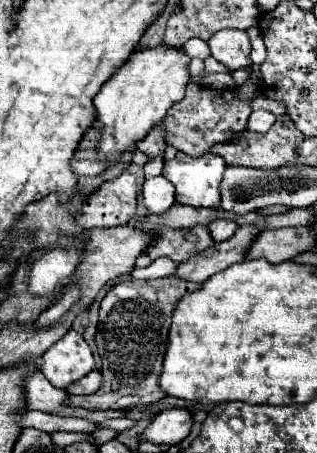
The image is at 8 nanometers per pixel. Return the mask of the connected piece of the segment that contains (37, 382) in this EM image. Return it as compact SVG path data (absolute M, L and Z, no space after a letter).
M42 371L32 373L26 381L26 397L28 397L28 407L36 409L36 411L44 411L44 413L54 413L54 415L62 415L62 417L84 417L84 419L92 419L92 421L108 421L114 417L122 417L120 411L86 411L86 409L74 409L74 407L66 407L66 391L56 389L44 375Z

